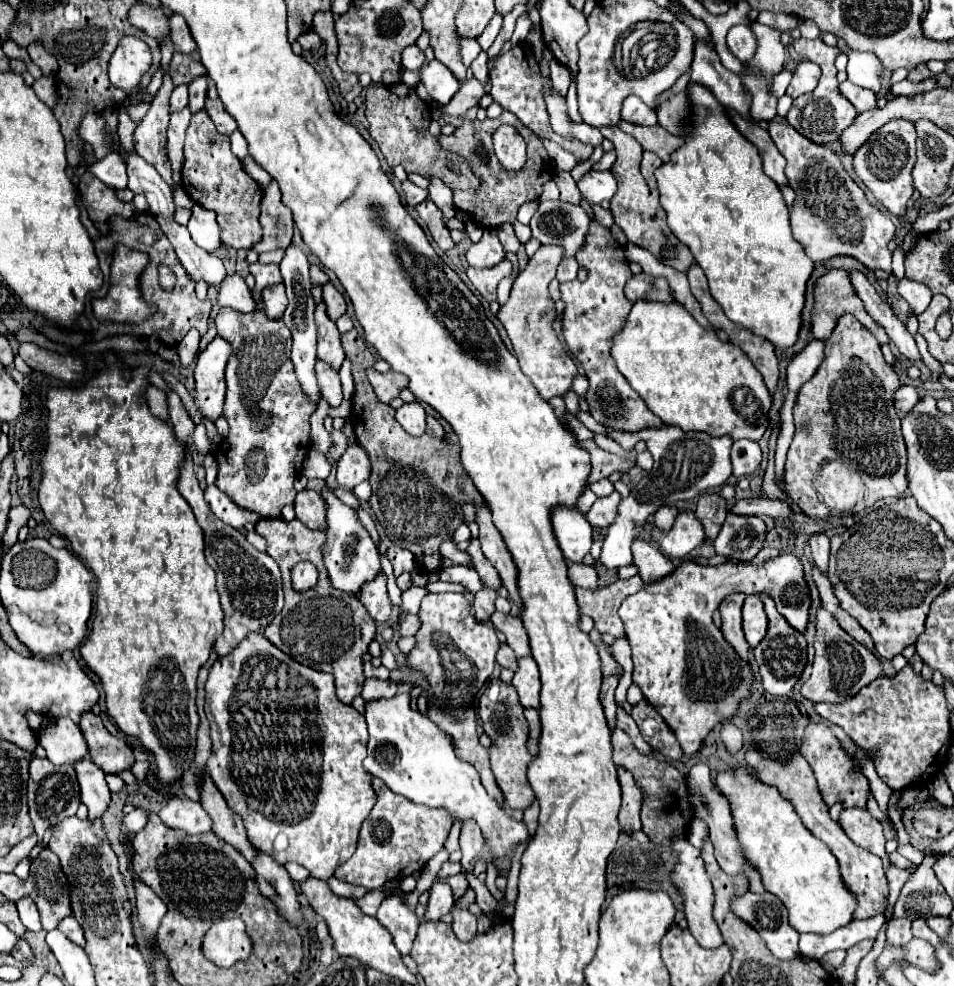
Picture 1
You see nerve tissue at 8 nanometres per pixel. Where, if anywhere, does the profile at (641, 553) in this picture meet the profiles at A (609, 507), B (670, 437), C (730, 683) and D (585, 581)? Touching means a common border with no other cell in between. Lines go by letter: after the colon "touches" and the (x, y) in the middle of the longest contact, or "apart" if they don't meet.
A: apart
B: touches (631, 550)
C: touches (664, 576)
D: apart

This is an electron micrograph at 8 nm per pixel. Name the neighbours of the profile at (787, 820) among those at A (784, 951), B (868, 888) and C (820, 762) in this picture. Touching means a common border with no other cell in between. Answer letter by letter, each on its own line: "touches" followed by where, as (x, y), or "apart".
A: touches (785, 908)
B: touches (817, 838)
C: apart

